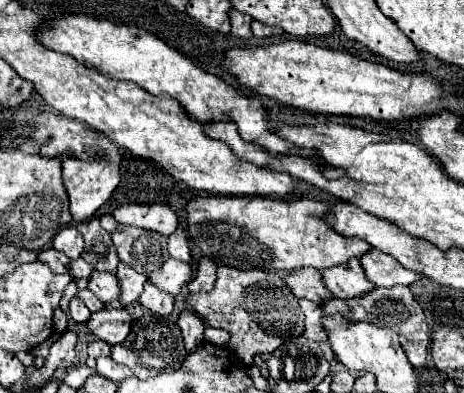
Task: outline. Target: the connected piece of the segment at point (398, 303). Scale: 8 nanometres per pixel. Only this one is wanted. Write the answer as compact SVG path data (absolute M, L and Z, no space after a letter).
M393 286L393 288L375 288L373 292L361 296L361 298L353 298L353 300L331 300L323 306L323 312L327 314L335 314L335 312L343 312L347 314L353 322L371 322L375 326L383 324L387 328L393 330L393 326L397 326L397 334L399 334L399 342L409 358L409 362L415 368L421 368L427 362L427 354L429 354L429 326L427 326L427 316L423 312L423 308L419 306L419 302L413 298L411 290L407 286Z

